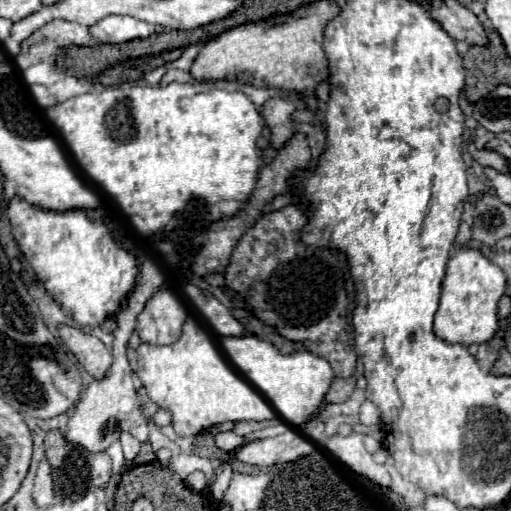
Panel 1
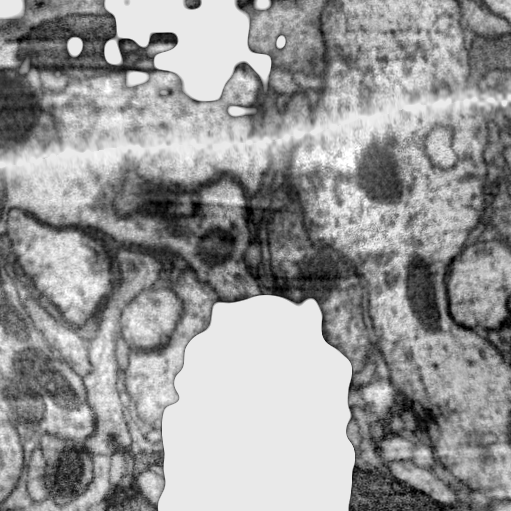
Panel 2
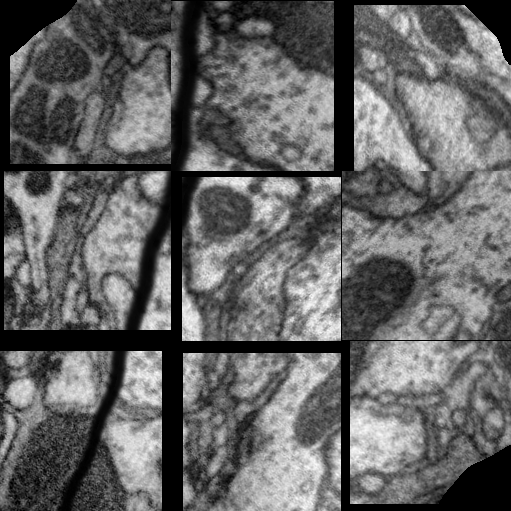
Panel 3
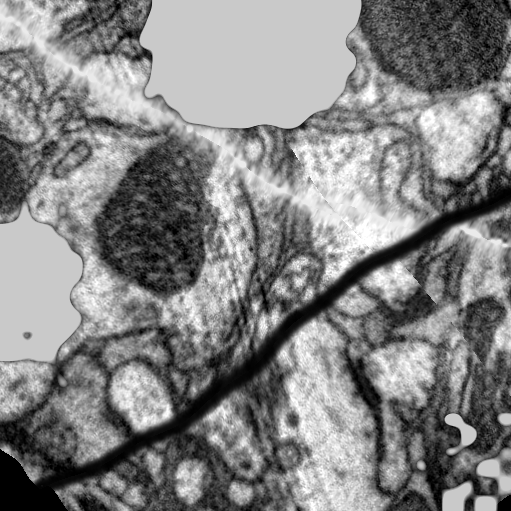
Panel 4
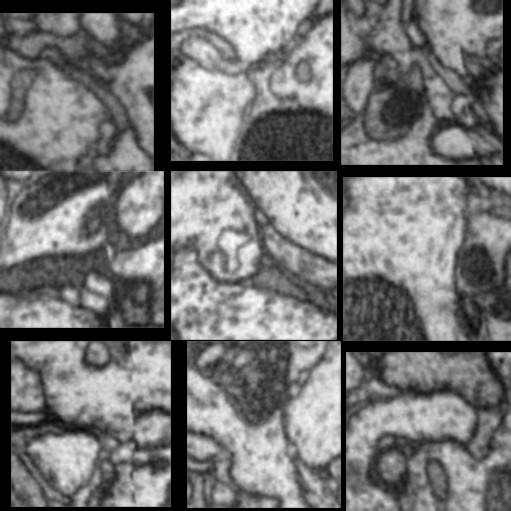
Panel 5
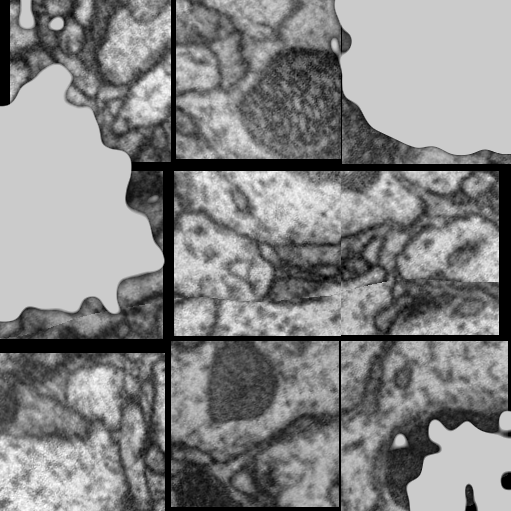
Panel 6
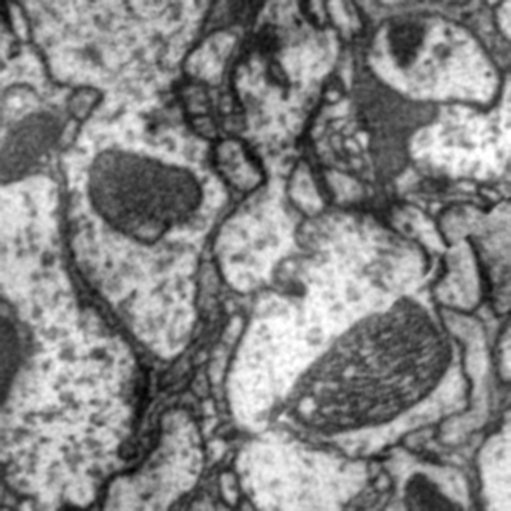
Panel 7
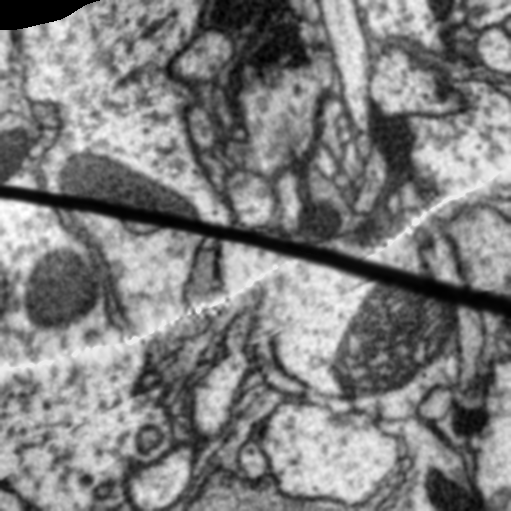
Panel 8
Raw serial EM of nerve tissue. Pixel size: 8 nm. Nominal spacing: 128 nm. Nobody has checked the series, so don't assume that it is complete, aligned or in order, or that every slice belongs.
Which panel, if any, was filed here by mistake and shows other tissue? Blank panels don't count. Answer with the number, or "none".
none

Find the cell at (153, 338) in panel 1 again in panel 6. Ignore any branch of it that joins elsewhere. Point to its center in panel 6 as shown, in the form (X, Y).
(191, 322)

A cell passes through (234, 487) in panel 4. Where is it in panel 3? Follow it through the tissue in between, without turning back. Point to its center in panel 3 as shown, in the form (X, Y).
(248, 27)

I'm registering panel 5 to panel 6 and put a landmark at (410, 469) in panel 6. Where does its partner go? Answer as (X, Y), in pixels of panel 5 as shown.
(263, 152)

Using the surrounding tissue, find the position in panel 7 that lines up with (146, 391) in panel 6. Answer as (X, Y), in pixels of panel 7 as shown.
(183, 114)

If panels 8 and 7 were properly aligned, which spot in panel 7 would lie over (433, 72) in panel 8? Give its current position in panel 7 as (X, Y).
(455, 51)

